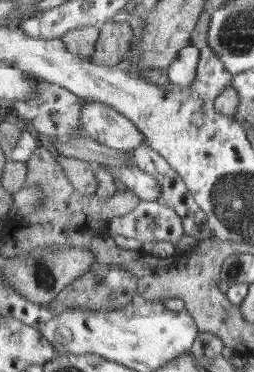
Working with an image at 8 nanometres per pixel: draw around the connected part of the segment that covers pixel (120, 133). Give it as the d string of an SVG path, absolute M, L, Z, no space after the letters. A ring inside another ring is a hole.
M93 101L82 104L81 121L88 135L97 142L125 152L148 143L145 134L119 110Z

